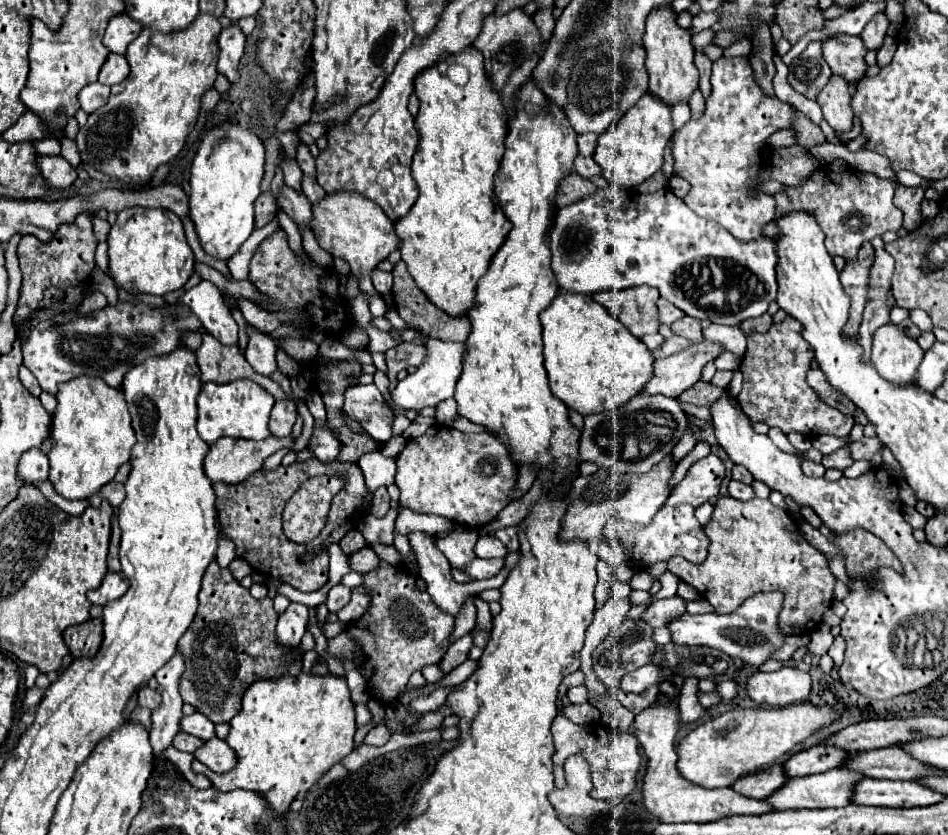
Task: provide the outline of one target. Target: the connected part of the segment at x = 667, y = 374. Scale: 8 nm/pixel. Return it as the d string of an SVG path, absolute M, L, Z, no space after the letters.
M702 340L702 342L698 342L698 344L688 346L688 348L682 350L682 352L676 352L674 356L656 360L656 362L654 362L654 376L652 376L652 380L646 384L644 394L664 394L664 396L668 396L668 398L678 398L684 390L688 390L692 384L696 384L696 382L700 380L702 368L704 368L710 360L716 360L722 352L724 352L722 344L710 342L710 340Z

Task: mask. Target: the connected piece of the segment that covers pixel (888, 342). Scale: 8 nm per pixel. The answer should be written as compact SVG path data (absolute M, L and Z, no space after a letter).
M888 322L872 334L872 364L882 378L894 384L910 384L922 362L924 350L914 338L908 338L896 324Z

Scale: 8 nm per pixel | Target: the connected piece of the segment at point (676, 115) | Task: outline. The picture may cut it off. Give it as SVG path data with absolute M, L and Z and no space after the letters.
M686 102L676 104L672 112L672 120L674 120L674 132L678 132L680 126L684 126L686 120L690 120L690 106Z

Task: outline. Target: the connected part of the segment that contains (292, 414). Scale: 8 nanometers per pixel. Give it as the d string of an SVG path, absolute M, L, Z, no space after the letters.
M280 400L274 404L272 408L272 414L270 414L270 424L268 424L268 430L272 436L276 438L282 438L282 436L290 436L292 432L292 426L296 422L296 404L290 402L290 400Z

